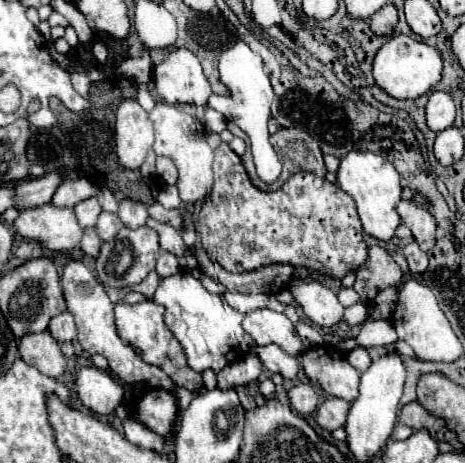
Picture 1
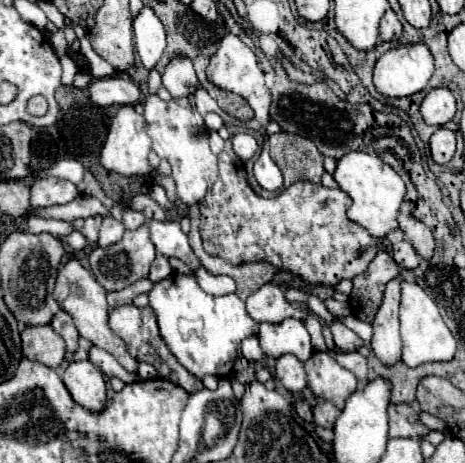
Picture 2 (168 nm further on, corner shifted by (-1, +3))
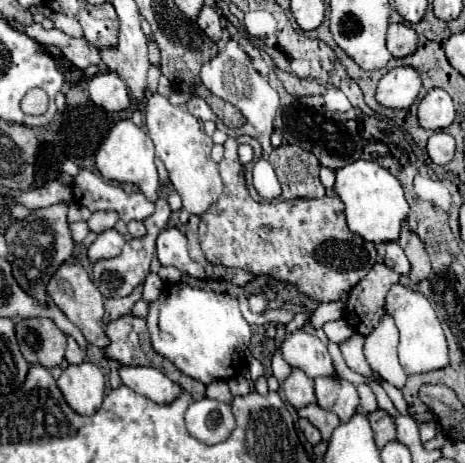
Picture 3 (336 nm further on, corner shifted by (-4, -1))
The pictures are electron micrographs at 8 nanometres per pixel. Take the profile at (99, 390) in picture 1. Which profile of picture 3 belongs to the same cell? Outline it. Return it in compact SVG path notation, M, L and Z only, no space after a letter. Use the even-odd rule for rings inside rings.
M91 362L69 364L63 370L57 384L59 384L67 404L83 416L95 414L103 404L105 376Z

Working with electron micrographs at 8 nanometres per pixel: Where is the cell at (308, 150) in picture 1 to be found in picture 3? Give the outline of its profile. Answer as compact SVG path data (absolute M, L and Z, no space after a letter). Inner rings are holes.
M281 144L271 152L269 162L283 186L279 200L325 196L325 188L319 182L321 164L313 152L303 150L297 144Z

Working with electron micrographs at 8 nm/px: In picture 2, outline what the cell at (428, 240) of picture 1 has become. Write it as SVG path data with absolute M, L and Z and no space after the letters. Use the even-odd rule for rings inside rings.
M400 214L398 224L400 224L400 230L410 238L418 256L424 260L430 260L434 252L434 238L430 228L424 226L420 220L416 220L412 214Z

